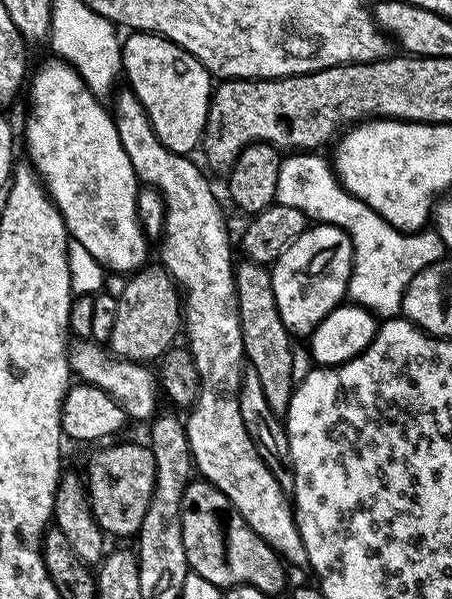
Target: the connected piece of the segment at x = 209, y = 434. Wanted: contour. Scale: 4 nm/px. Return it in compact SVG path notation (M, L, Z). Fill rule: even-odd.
M124 86L124 89L120 93L117 91L116 105L111 105L110 111L112 113L112 120L116 123L116 129L118 130L118 138L122 142L122 150L126 150L126 158L130 158L130 166L134 166L134 174L137 181L141 185L149 188L156 189L159 192L160 197L164 200L164 227L162 229L162 235L159 237L158 243L160 243L160 260L165 272L172 275L172 279L176 282L176 287L180 289L182 293L182 328L186 333L188 332L188 341L186 341L186 347L189 352L192 353L194 358L194 366L198 370L198 378L200 379L200 393L196 396L196 401L192 404L191 408L187 409L186 423L184 424L184 432L188 435L188 448L192 451L192 462L195 471L199 473L203 479L210 481L218 490L222 490L222 494L226 494L226 498L230 498L230 502L236 507L236 512L242 514L242 518L250 525L254 530L254 534L258 534L269 544L271 548L282 557L289 565L301 564L301 566L307 565L308 559L306 558L306 546L302 546L302 534L298 530L296 525L296 513L294 511L294 505L290 499L289 493L285 488L280 485L278 478L274 478L274 474L266 466L266 462L258 454L258 450L254 446L254 442L250 438L250 434L246 430L246 422L242 422L242 410L238 410L238 394L240 393L240 383L244 377L244 369L246 367L246 361L244 359L244 347L242 346L242 326L240 325L240 319L238 318L238 306L236 305L236 274L234 271L234 259L232 260L232 244L234 248L234 240L228 237L228 224L224 221L224 212L220 209L220 200L216 197L216 192L212 189L210 181L204 177L205 169L192 161L193 157L188 154L181 154L178 152L172 152L166 146L162 146L162 142L158 138L158 134L154 130L154 126L150 122L150 118L146 114L146 110L142 106L142 102L132 91L131 87Z

